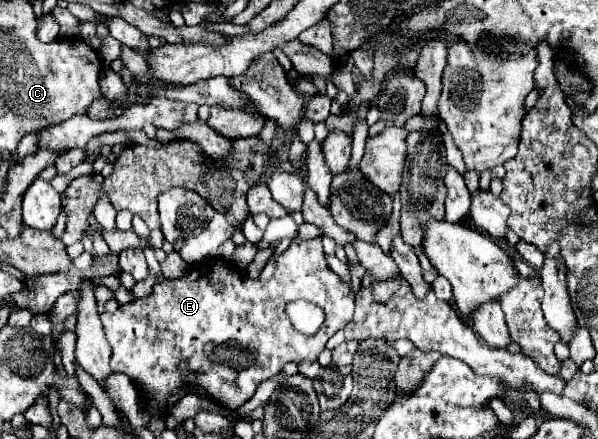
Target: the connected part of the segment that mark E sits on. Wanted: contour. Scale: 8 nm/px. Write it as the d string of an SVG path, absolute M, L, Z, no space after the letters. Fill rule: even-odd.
M315 237L291 243L289 249L277 257L277 269L267 283L243 279L231 263L213 257L193 265L193 269L181 279L165 279L153 289L151 295L121 305L115 313L105 311L101 315L101 323L109 345L113 347L111 371L129 375L139 387L141 401L147 405L163 411L169 407L169 397L185 389L195 389L225 407L241 407L255 395L259 383L281 371L287 361L301 363L311 357L317 361L329 337L351 321L353 299L355 297L351 289L327 265L321 237ZM295 299L313 301L325 309L327 319L323 327L311 337L295 331L289 317L285 315L285 305Z

